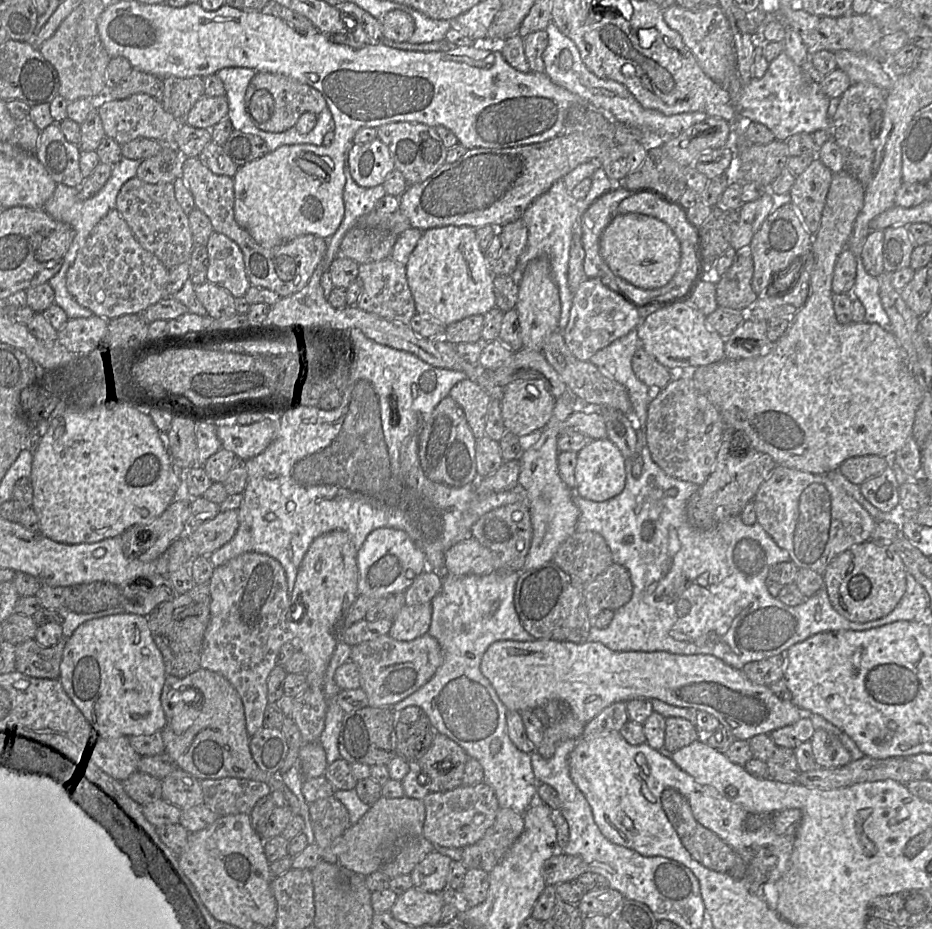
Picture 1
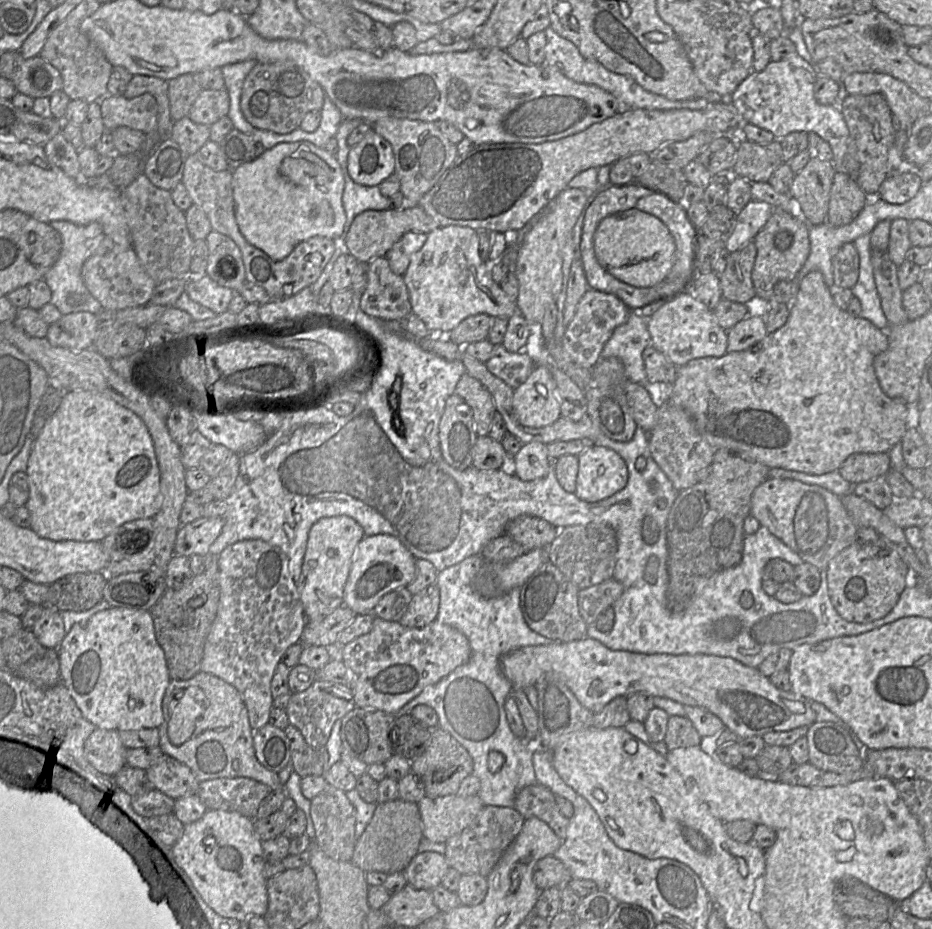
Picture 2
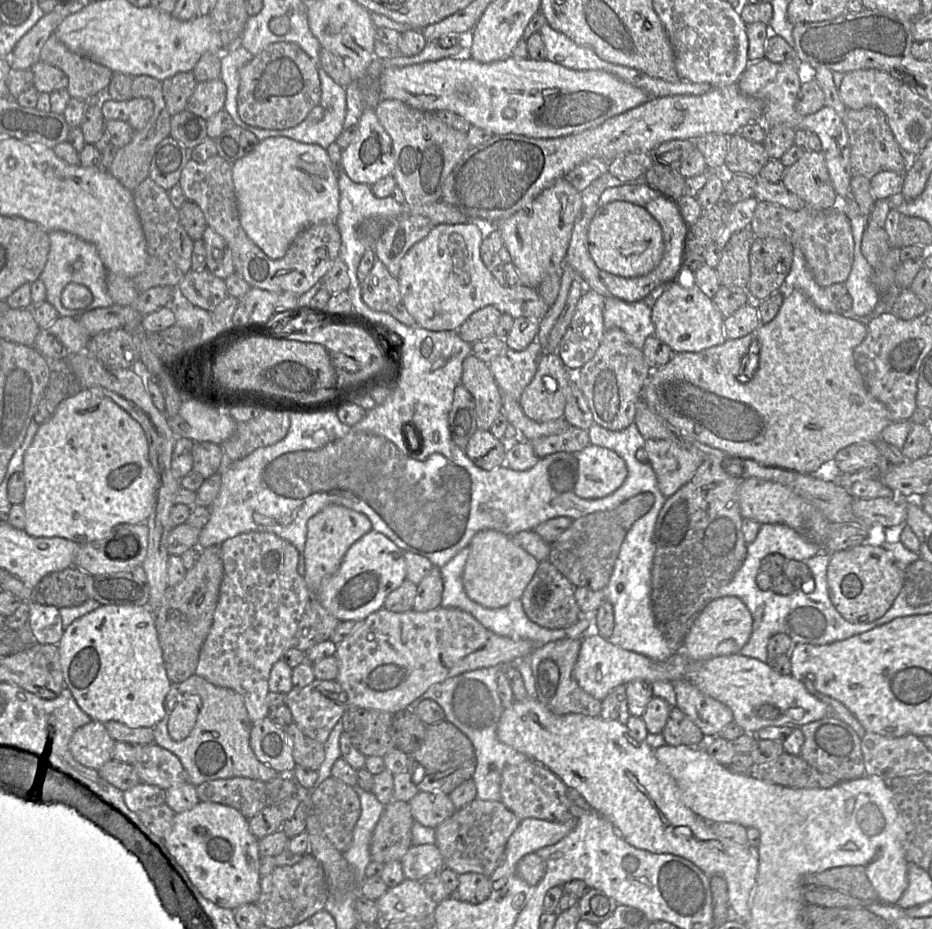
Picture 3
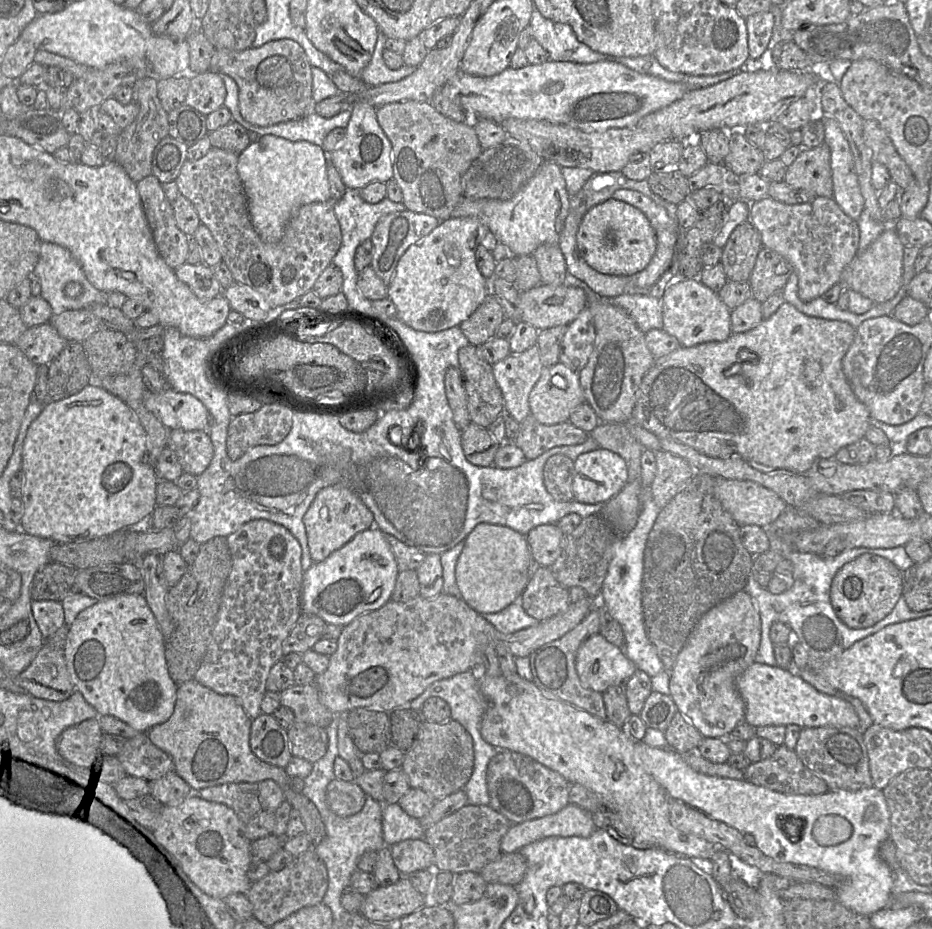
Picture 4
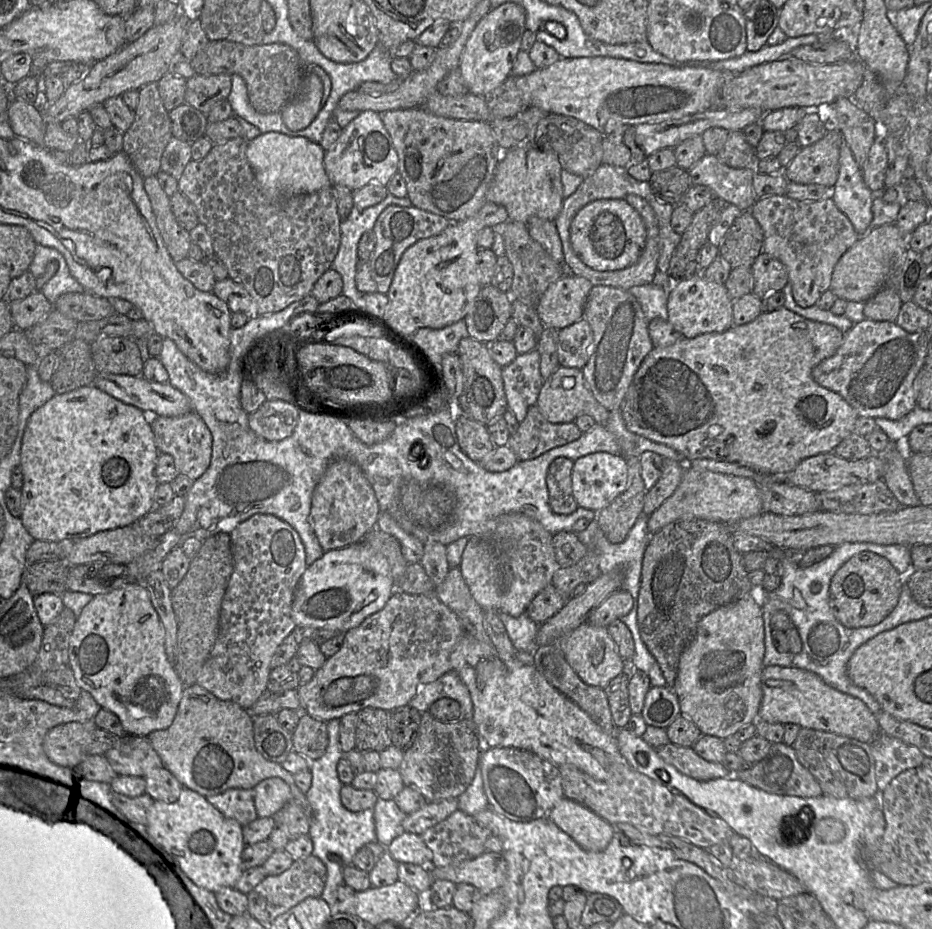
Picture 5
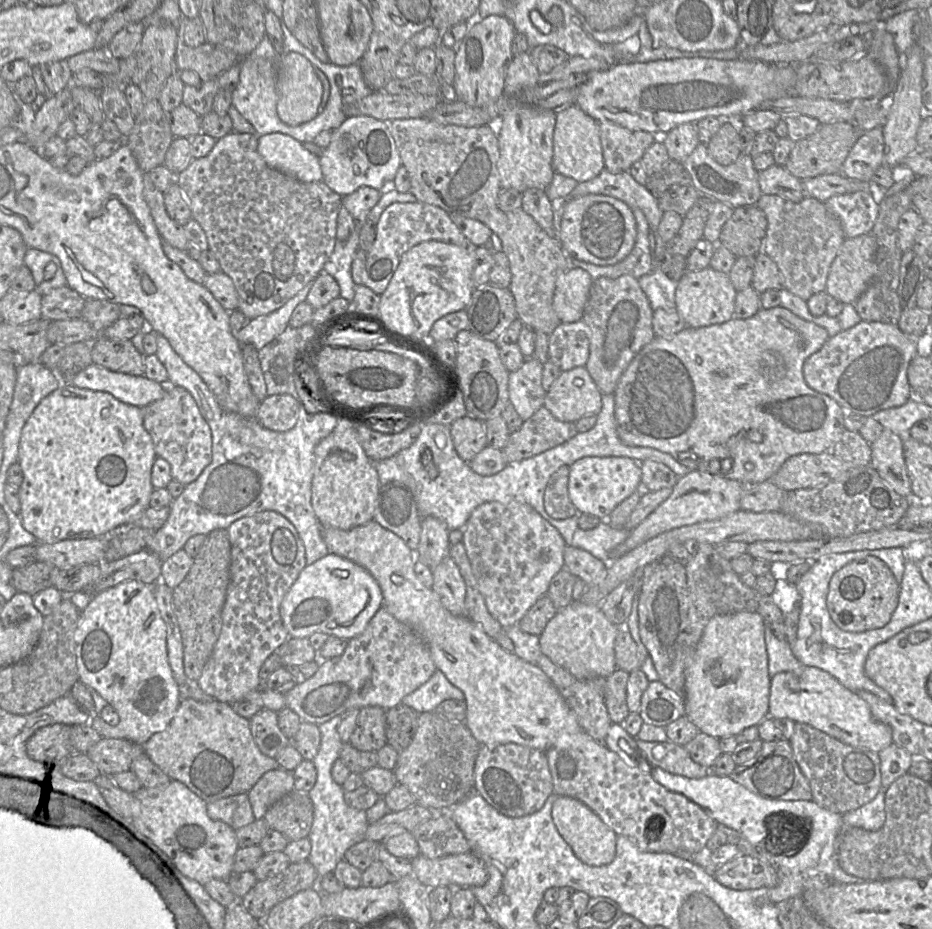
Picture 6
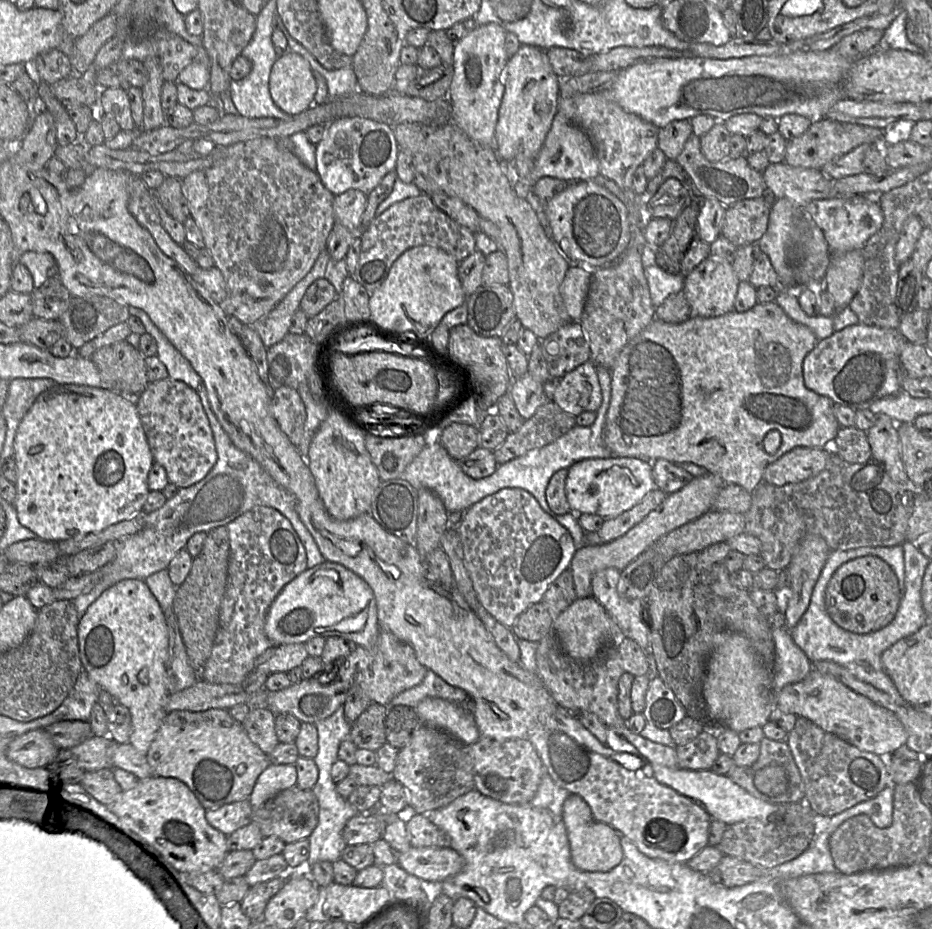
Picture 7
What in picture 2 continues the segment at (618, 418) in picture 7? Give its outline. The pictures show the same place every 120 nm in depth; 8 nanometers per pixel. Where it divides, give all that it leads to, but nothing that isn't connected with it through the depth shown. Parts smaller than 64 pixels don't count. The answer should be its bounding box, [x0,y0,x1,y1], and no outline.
[669,271,911,475]

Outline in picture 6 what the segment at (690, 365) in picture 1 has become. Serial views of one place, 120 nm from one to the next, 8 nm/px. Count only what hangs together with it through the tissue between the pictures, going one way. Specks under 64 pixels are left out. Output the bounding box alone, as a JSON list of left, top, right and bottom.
[676,266,736,328]

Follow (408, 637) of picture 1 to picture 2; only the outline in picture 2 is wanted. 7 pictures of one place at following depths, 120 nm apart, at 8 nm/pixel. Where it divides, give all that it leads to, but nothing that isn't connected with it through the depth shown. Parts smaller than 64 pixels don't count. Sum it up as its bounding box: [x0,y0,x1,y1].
[399,583,439,628]

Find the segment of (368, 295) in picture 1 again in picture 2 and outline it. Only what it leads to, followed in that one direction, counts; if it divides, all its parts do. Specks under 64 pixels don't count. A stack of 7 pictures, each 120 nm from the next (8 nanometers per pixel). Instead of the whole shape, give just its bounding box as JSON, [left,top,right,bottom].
[360,256,412,321]

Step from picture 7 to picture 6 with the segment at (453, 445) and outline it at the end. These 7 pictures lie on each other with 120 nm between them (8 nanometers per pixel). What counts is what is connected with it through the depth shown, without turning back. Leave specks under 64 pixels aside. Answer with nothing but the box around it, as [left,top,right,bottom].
[450,415,487,460]

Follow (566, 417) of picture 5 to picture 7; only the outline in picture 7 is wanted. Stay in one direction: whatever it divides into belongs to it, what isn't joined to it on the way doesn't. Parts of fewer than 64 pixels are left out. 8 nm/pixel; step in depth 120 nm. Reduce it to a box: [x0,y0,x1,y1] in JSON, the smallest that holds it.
[552,360,602,417]

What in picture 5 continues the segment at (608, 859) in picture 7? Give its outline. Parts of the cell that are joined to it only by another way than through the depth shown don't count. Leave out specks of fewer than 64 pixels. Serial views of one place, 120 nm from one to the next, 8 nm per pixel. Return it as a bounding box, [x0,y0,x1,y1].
[547,797,615,851]

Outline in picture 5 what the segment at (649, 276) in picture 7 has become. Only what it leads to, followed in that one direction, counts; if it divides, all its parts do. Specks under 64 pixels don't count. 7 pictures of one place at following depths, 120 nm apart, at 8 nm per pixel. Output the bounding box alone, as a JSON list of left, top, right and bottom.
[628,283,668,322]

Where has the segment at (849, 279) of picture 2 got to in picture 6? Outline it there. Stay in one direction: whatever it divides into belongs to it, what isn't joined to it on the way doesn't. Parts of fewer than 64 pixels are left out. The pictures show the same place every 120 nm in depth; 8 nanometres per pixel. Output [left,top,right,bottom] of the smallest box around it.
[755,194,846,301]

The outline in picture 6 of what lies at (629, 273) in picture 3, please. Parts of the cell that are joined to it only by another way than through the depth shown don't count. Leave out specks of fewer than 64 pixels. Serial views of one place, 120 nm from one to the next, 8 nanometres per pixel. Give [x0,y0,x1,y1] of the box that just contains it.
[557,194,636,266]

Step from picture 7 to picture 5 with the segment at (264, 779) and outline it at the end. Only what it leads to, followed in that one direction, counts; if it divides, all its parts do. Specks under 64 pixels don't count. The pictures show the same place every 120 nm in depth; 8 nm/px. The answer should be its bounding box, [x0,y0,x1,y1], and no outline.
[253,777,292,817]

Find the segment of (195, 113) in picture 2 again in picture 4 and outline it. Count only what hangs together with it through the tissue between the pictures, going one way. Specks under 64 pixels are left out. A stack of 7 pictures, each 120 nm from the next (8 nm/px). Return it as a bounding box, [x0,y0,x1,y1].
[184,70,226,116]

